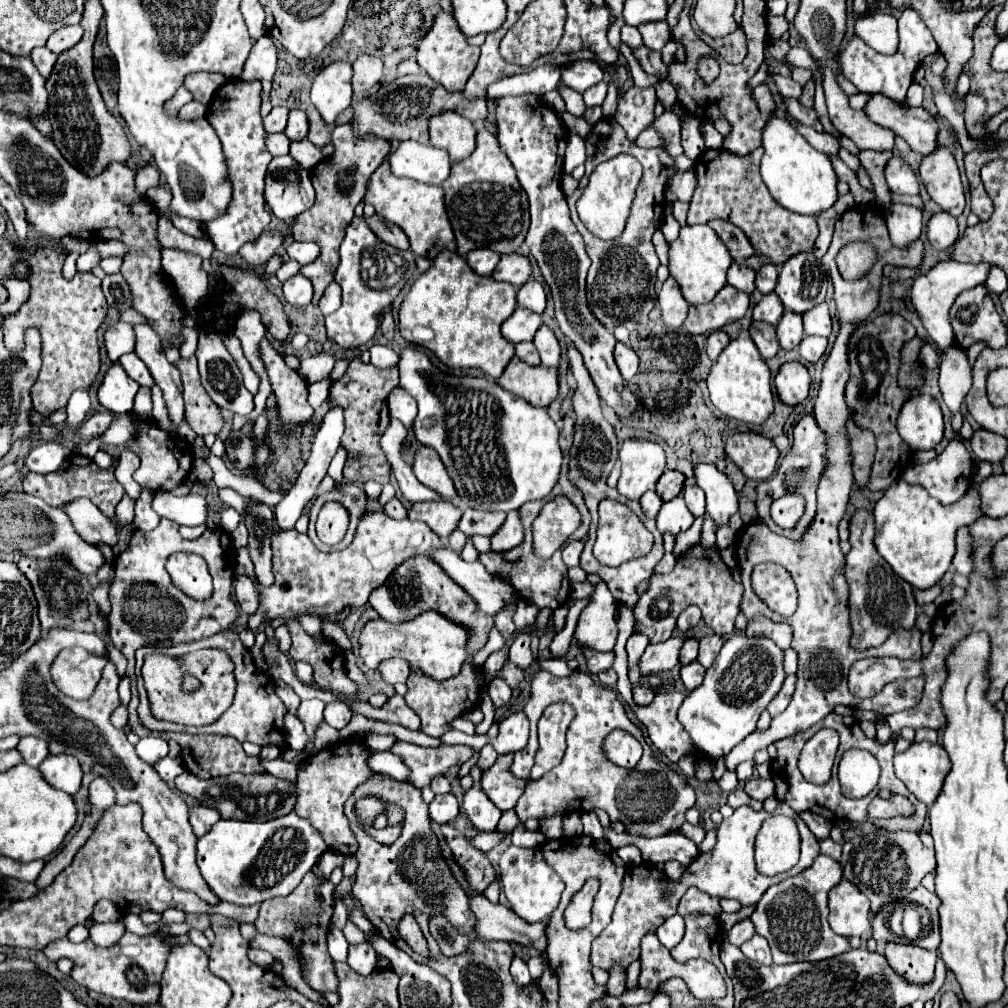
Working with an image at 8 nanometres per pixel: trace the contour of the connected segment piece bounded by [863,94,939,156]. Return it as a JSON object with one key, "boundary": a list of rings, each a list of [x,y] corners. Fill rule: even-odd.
{"boundary":[[[871,94],[863,110],[875,124],[905,138],[915,152],[925,156],[935,150],[939,128],[935,118],[923,108],[901,106],[881,94]]]}

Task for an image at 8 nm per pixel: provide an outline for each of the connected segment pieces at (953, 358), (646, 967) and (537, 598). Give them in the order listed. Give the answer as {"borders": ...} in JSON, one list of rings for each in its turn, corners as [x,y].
{"borders":[[[[951,346],[941,356],[941,374],[939,374],[939,388],[943,394],[943,402],[953,413],[953,428],[961,428],[960,407],[965,394],[971,388],[971,366],[967,362],[967,352],[957,346]]],[[[655,934],[645,936],[645,940],[641,940],[641,974],[639,974],[639,988],[645,990],[657,990],[659,982],[663,982],[663,978],[673,978],[673,976],[681,976],[687,978],[689,970],[689,962],[679,964],[671,958],[669,950],[657,940]]],[[[531,501],[520,508],[519,513],[524,527],[523,532],[525,532],[523,544],[519,544],[517,548],[511,548],[507,552],[483,552],[483,554],[479,554],[479,562],[493,576],[497,576],[499,580],[507,582],[519,594],[519,598],[527,598],[527,602],[535,604],[537,608],[551,608],[551,610],[555,610],[561,604],[565,604],[565,600],[569,598],[571,584],[569,584],[569,578],[567,578],[567,566],[563,564],[563,547],[557,550],[549,560],[539,560],[531,552],[532,523],[539,515],[542,506],[542,501]]]]}

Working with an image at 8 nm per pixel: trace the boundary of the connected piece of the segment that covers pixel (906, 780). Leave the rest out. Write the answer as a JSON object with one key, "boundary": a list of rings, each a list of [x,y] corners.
{"boundary":[[[915,742],[909,750],[895,754],[897,778],[927,806],[937,800],[949,770],[951,762],[941,744]]]}

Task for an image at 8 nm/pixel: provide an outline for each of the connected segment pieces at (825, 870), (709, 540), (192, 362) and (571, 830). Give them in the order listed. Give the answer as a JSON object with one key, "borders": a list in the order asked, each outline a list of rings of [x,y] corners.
{"borders":[[[[817,856],[811,868],[807,868],[803,874],[791,876],[781,884],[767,888],[765,896],[757,902],[751,920],[757,934],[767,938],[775,964],[793,964],[803,960],[817,962],[849,950],[849,942],[837,936],[827,922],[827,894],[841,880],[841,872],[843,868],[837,860]]],[[[705,516],[705,524],[701,530],[701,544],[703,546],[713,546],[715,544],[715,532],[717,532],[717,522],[711,520],[711,516]]],[[[191,356],[187,360],[181,358],[177,362],[177,368],[181,372],[183,398],[185,398],[185,418],[187,418],[189,426],[201,436],[211,434],[211,432],[219,432],[223,428],[223,420],[221,420],[217,404],[213,404],[213,400],[209,400],[209,394],[201,388],[195,356]]],[[[577,812],[565,814],[563,816],[563,836],[571,836],[571,834],[581,834],[583,826],[581,826],[581,818]]]]}

